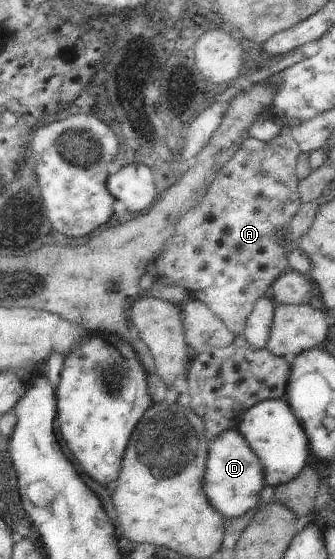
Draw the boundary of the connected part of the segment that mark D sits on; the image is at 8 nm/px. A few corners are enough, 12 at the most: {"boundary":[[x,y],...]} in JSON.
{"boundary":[[237,429],[212,441],[204,490],[225,519],[255,508],[263,466]]}

